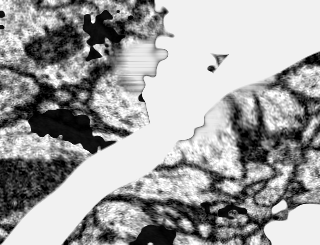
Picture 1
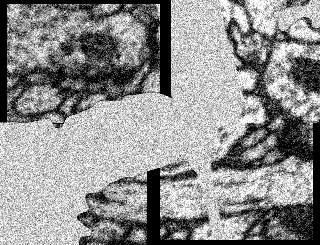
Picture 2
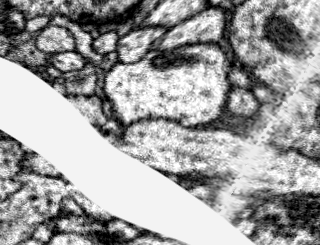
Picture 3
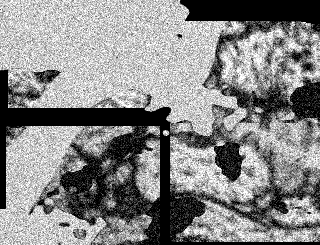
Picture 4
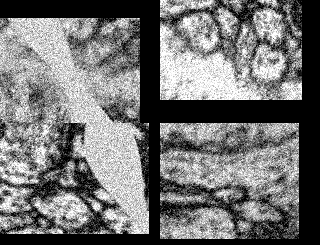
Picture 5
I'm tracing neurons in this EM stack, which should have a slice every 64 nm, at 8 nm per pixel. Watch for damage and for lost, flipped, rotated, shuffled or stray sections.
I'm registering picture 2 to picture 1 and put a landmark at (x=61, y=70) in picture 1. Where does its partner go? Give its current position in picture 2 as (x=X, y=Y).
(x=314, y=103)

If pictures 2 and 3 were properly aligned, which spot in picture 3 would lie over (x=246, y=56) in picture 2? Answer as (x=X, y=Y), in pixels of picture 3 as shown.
(x=219, y=1)

